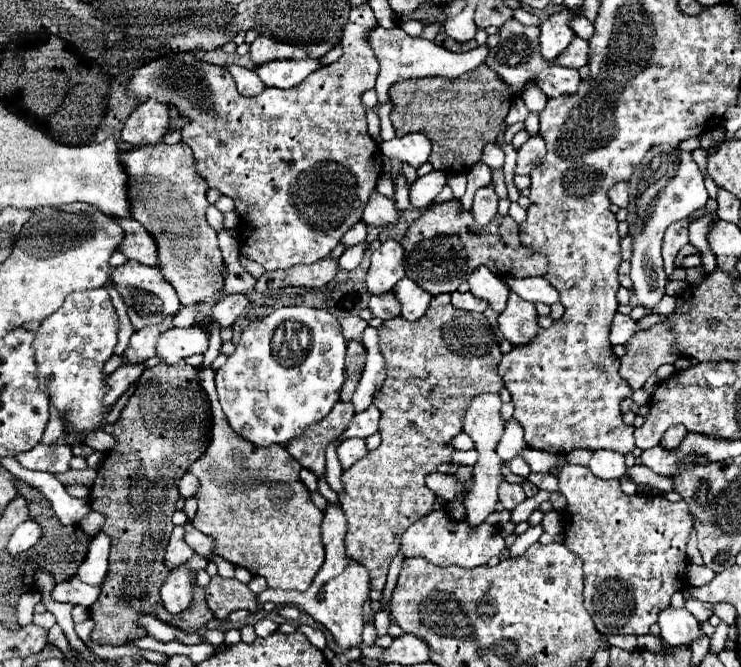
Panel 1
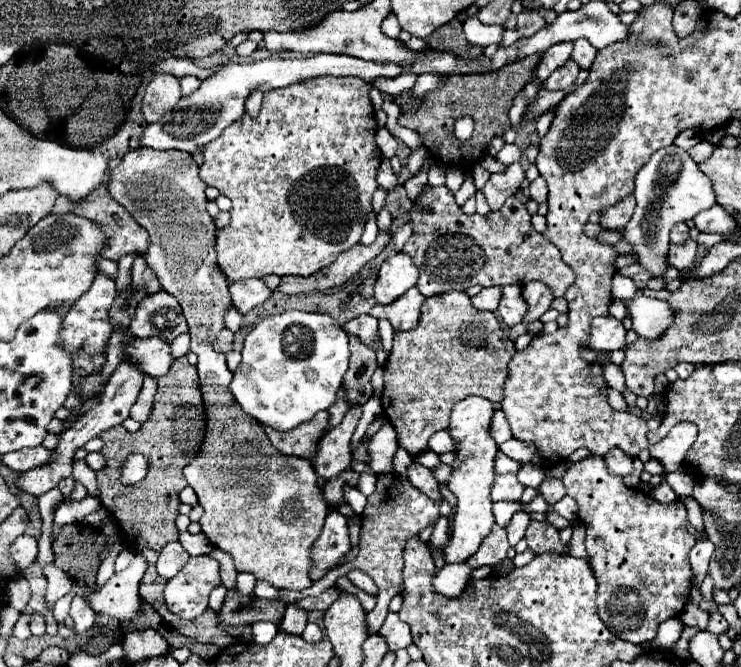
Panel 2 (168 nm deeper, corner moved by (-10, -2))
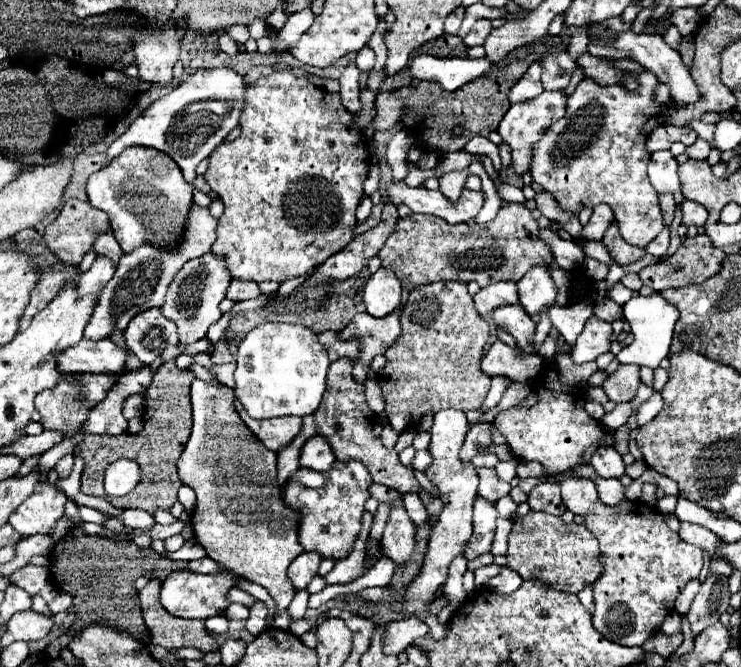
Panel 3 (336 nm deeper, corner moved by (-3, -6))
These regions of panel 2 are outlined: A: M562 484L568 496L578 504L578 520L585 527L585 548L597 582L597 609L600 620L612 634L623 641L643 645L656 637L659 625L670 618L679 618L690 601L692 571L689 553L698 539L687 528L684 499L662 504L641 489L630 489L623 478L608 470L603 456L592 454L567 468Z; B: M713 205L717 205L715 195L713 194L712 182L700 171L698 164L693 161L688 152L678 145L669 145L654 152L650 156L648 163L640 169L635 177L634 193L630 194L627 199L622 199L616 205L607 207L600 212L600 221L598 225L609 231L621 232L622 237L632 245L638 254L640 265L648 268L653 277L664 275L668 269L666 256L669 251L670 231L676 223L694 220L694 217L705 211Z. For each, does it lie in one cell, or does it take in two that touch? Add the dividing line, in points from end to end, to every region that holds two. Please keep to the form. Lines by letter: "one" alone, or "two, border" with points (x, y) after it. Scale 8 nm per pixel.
A: one
B: two, border (633, 194), (635, 206), (631, 217), (621, 232)

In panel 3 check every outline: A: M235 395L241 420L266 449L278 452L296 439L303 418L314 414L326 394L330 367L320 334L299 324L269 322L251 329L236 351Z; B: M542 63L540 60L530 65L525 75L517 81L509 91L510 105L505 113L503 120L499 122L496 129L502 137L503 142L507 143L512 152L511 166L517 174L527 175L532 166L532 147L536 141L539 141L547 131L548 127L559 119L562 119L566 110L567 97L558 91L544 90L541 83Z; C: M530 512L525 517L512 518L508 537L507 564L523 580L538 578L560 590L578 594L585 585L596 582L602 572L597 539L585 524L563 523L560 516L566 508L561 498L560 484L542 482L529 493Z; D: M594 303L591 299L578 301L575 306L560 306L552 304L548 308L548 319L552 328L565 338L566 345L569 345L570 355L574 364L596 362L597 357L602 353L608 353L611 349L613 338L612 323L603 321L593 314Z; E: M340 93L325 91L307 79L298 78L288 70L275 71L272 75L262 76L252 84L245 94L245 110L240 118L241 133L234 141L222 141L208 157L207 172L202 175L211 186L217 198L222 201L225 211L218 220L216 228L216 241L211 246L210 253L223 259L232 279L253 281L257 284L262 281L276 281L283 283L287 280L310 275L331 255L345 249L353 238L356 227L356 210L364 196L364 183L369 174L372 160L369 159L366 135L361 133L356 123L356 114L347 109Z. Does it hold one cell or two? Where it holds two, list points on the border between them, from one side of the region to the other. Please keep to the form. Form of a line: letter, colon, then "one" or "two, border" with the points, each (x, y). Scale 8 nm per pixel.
A: two, border (237, 402), (253, 418), (264, 419), (287, 415), (296, 415), (301, 418)
B: two, border (544, 90), (528, 101), (514, 102), (512, 104)
C: two, border (530, 512), (542, 511), (559, 517)
D: two, border (592, 313), (584, 322), (583, 328), (571, 349)
E: one

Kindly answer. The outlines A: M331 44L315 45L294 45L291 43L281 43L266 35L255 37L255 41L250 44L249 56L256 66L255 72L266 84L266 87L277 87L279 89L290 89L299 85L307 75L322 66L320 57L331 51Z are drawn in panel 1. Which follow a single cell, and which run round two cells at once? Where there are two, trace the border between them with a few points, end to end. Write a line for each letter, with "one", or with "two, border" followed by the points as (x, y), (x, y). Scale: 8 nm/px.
A: two, border (318, 59), (310, 57), (276, 59), (268, 63), (259, 64), (256, 67)

